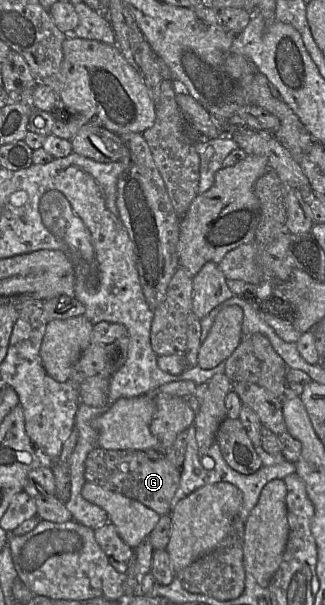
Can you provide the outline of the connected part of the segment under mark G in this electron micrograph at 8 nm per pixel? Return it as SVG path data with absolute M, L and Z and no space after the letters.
M96 447L85 459L86 482L136 500L160 516L171 513L171 501L179 487L180 474L181 468L174 466L165 457L152 460L145 451L107 450Z

